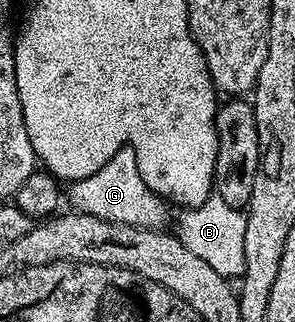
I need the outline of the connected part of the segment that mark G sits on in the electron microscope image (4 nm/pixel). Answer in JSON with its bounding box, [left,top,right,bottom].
[66,146,168,229]

